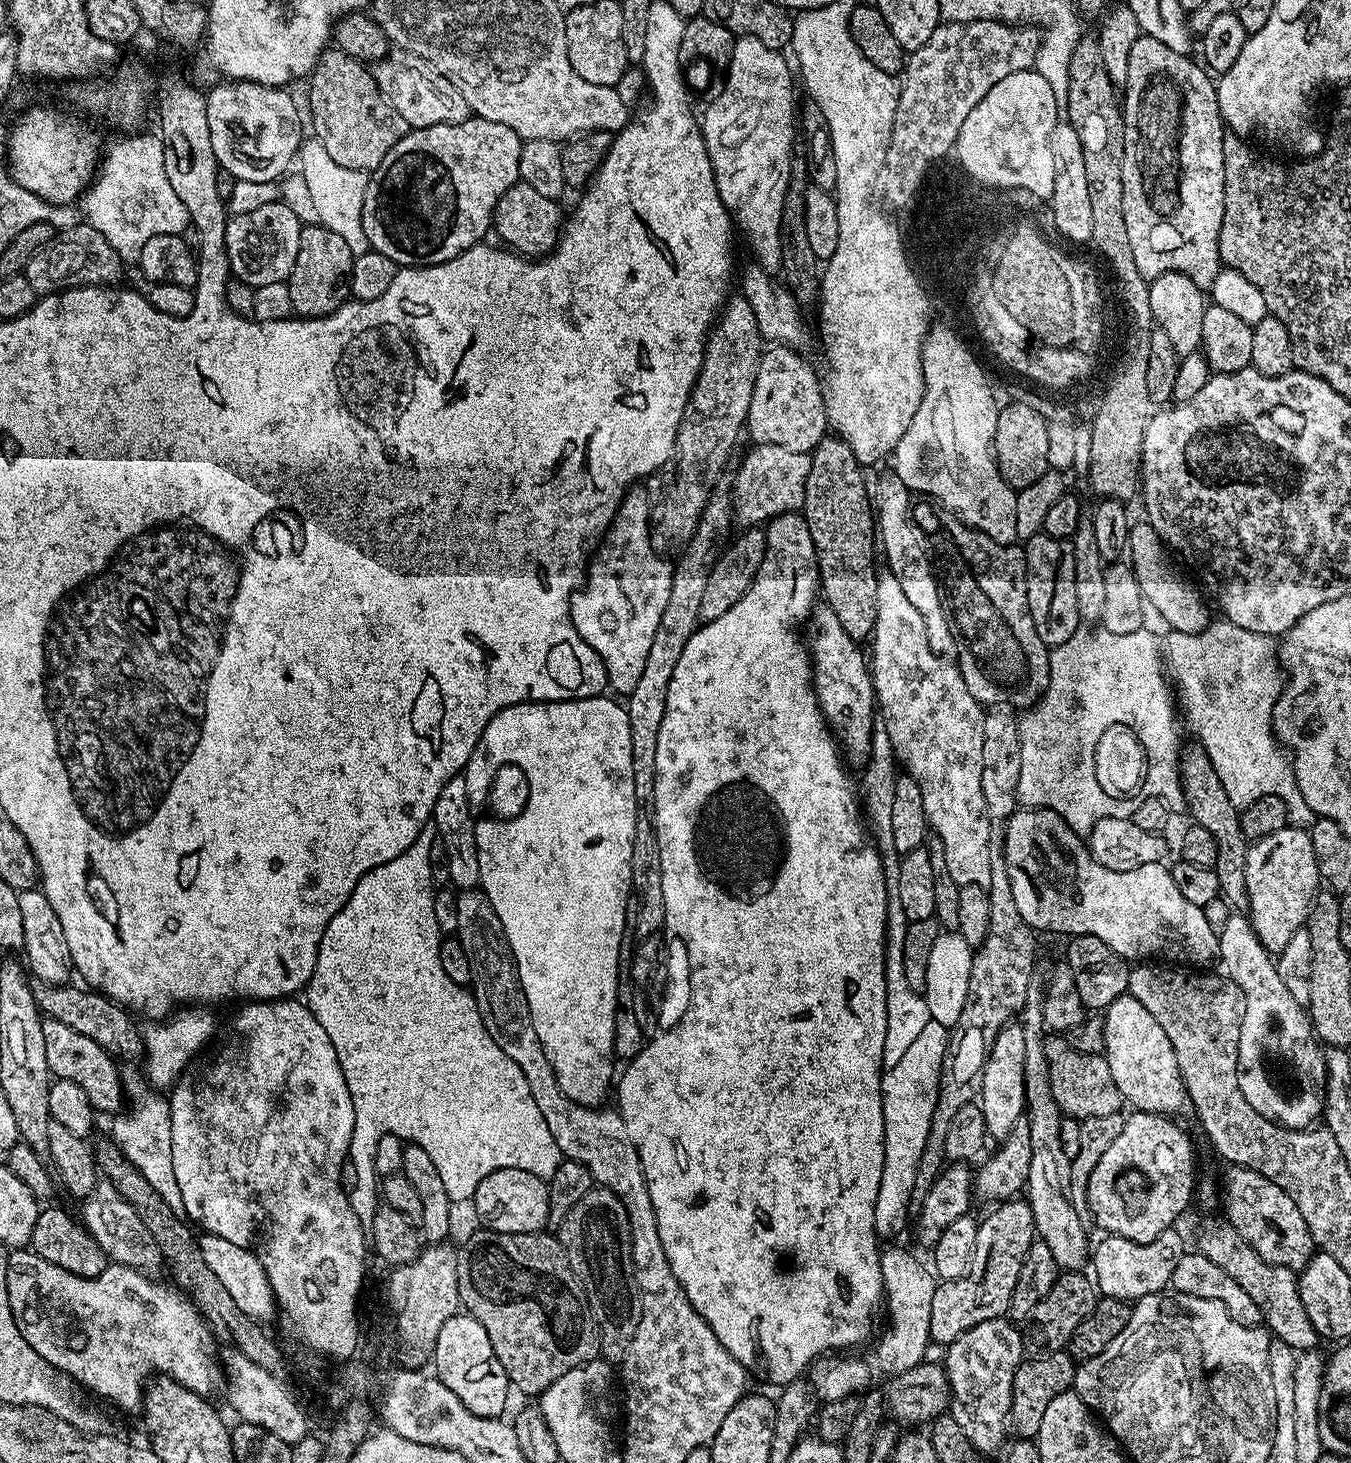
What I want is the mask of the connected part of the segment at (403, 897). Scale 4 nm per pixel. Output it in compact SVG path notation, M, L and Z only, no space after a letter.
M422 834L418 839L410 845L402 854L398 854L398 858L390 858L390 862L382 862L382 866L378 866L374 870L370 870L358 882L358 886L354 886L354 890L350 894L350 898L346 902L346 906L342 906L342 910L338 910L338 914L334 914L334 918L330 918L330 926L326 926L326 930L322 934L322 942L318 950L318 962L314 966L314 974L310 978L306 989L306 1003L308 1009L314 1014L314 1018L318 1018L318 1022L322 1026L322 1030L326 1030L326 1035L330 1037L330 1042L334 1046L334 1054L338 1054L338 1066L342 1066L342 1074L346 1078L346 1086L350 1090L350 1102L354 1102L354 1134L350 1138L350 1146L348 1147L348 1160L350 1166L354 1170L356 1177L354 1178L354 1186L350 1190L350 1199L354 1214L358 1214L358 1222L360 1224L368 1224L371 1228L374 1226L374 1214L378 1207L378 1177L374 1170L374 1150L378 1146L378 1142L383 1136L396 1136L399 1140L411 1142L422 1146L422 1150L426 1150L426 1154L430 1154L434 1166L438 1166L438 1175L441 1176L443 1184L446 1186L446 1194L454 1202L471 1201L474 1190L478 1190L478 1182L482 1182L482 1178L486 1178L486 1174L490 1174L494 1170L502 1170L503 1168L513 1168L514 1170L526 1170L530 1174L534 1174L543 1180L551 1180L554 1170L558 1170L562 1159L558 1142L554 1142L554 1134L550 1134L550 1126L546 1126L546 1118L542 1118L542 1110L538 1110L538 1105L534 1102L534 1094L530 1094L530 1082L526 1082L526 1074L518 1066L518 1062L514 1062L514 1058L506 1058L506 1054L502 1050L502 1046L498 1046L498 1042L494 1042L494 1038L490 1038L490 1030L486 1030L486 1026L482 1026L482 1014L478 1014L478 1006L476 999L472 997L471 991L463 984L455 984L450 982L450 977L446 974L446 970L442 970L442 962L440 961L440 942L442 933L438 926L438 921L434 916L434 885L432 886L432 844L434 848L434 840L428 837L428 834Z

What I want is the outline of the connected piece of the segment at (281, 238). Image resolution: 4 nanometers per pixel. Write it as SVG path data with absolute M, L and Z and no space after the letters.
M283 202L250 210L250 214L231 217L222 228L231 275L255 289L266 286L266 282L285 283L294 270L294 258L298 258L301 227L294 210Z

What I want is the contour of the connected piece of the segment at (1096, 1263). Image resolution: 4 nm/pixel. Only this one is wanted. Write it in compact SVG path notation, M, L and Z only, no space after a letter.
M1175 1227L1167 1228L1165 1232L1158 1234L1158 1238L1154 1238L1154 1242L1145 1244L1109 1235L1100 1238L1104 1240L1097 1244L1095 1241L1090 1252L1090 1269L1092 1268L1091 1275L1099 1295L1135 1302L1146 1294L1165 1291L1171 1285L1174 1266L1178 1266L1186 1251L1184 1240L1176 1231Z

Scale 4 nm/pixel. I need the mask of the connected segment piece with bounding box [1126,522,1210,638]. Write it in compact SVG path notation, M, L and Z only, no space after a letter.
M1147 522L1133 523L1128 533L1127 555L1132 555L1130 567L1136 576L1140 593L1144 596L1147 607L1152 608L1176 632L1185 632L1191 638L1203 632L1210 623L1208 608L1204 605L1205 597L1195 583L1191 584L1178 569L1172 565L1173 557L1166 551L1166 545L1158 533Z

